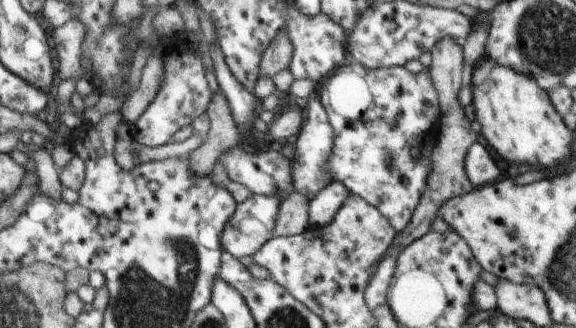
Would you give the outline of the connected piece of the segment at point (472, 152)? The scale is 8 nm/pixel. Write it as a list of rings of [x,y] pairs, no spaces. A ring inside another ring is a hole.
[[[476,140],[465,154],[464,170],[464,176],[468,177],[473,188],[493,183],[500,176],[496,162],[490,157],[488,150]]]

